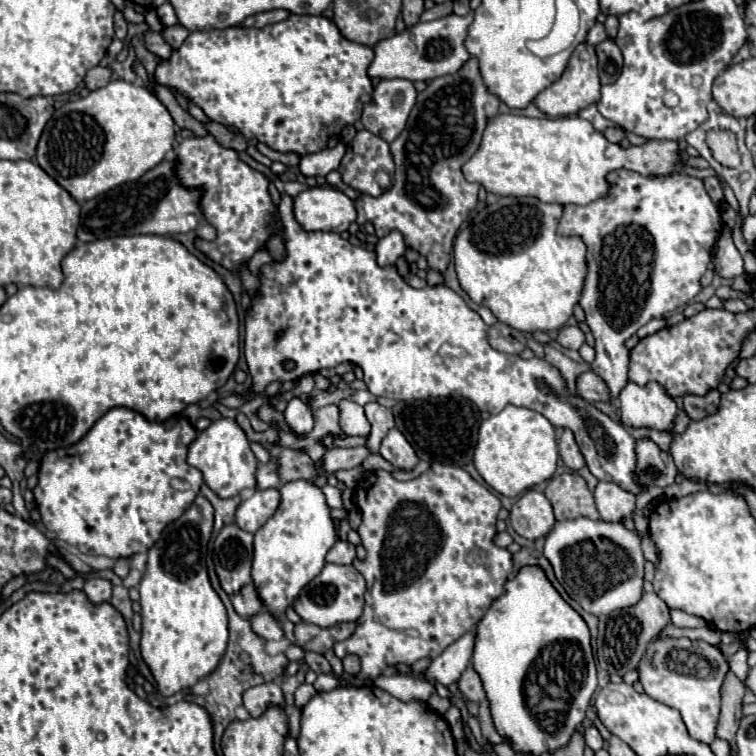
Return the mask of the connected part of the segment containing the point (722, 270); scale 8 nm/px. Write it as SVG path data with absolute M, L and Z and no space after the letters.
M723 231L713 251L713 265L721 277L737 277L743 273L743 257L737 251L731 231Z

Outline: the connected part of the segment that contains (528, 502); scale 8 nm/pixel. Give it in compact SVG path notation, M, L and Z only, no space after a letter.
M527 491L511 509L511 527L525 539L547 537L555 525L555 515L549 499L539 491Z

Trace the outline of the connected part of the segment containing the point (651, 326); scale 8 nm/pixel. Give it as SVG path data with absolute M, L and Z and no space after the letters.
M652 319L647 325L644 325L637 331L637 336L642 339L648 335L654 334L657 331L667 327L667 322L665 319Z

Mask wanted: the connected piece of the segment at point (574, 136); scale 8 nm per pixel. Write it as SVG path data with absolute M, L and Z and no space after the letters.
M503 113L487 119L487 127L483 131L483 139L479 145L479 151L463 163L463 175L467 181L481 183L489 193L501 195L501 197L537 197L545 203L575 203L575 205L587 205L603 195L607 195L609 183L605 181L605 175L613 169L631 169L641 175L653 177L653 175L667 175L673 171L679 171L675 167L679 159L677 143L675 141L649 141L641 147L629 147L623 149L615 143L609 143L603 133L597 133L593 125L581 117L557 117L557 119L533 119L525 115L513 115Z

